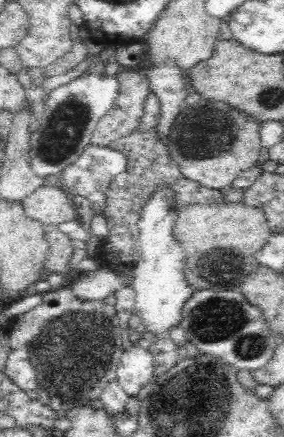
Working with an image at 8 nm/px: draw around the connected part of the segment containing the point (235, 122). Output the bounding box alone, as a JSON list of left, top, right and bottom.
[164,102,261,190]

